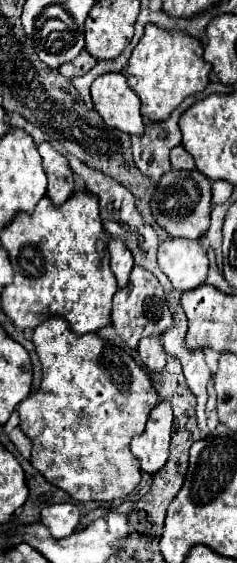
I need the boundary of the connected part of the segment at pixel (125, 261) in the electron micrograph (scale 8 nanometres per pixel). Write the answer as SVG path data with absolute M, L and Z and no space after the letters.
M119 237L109 239L109 255L111 255L111 271L117 277L117 285L125 287L125 283L129 281L129 273L135 265L133 255L131 255L129 247L125 245L125 241Z

